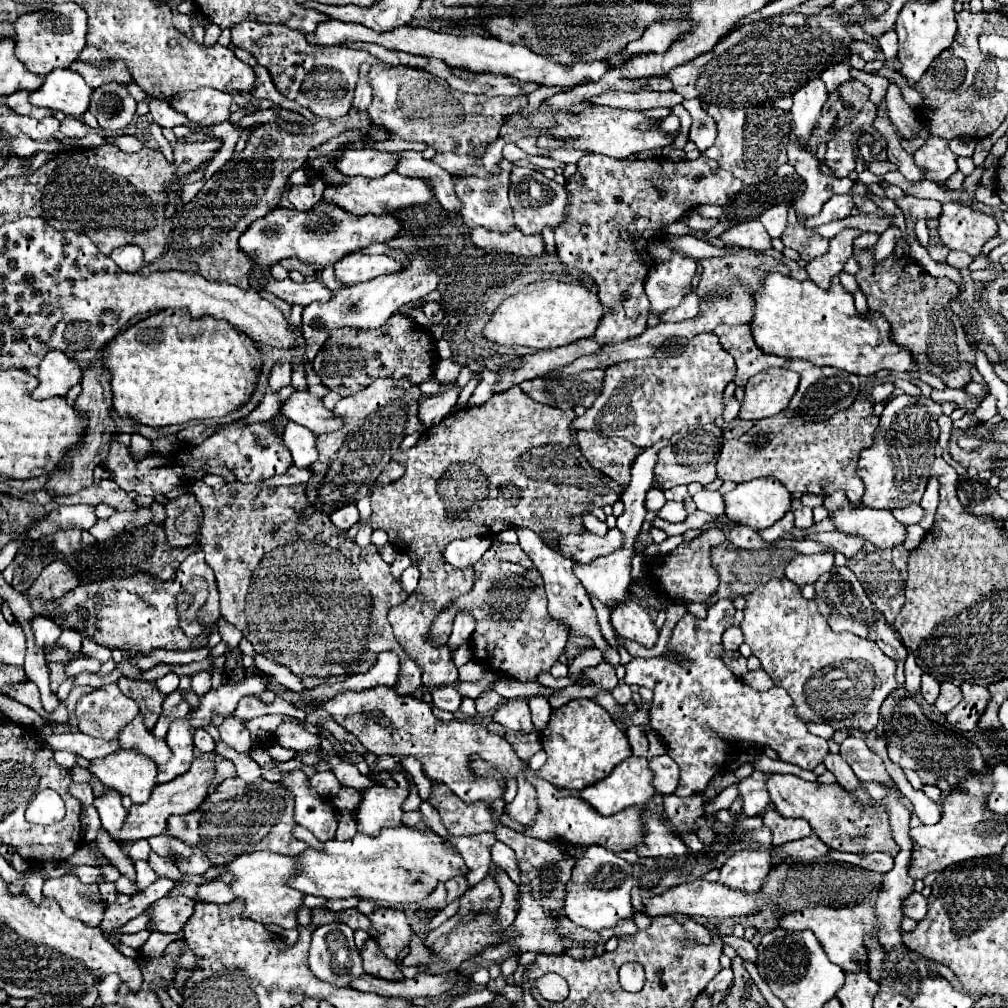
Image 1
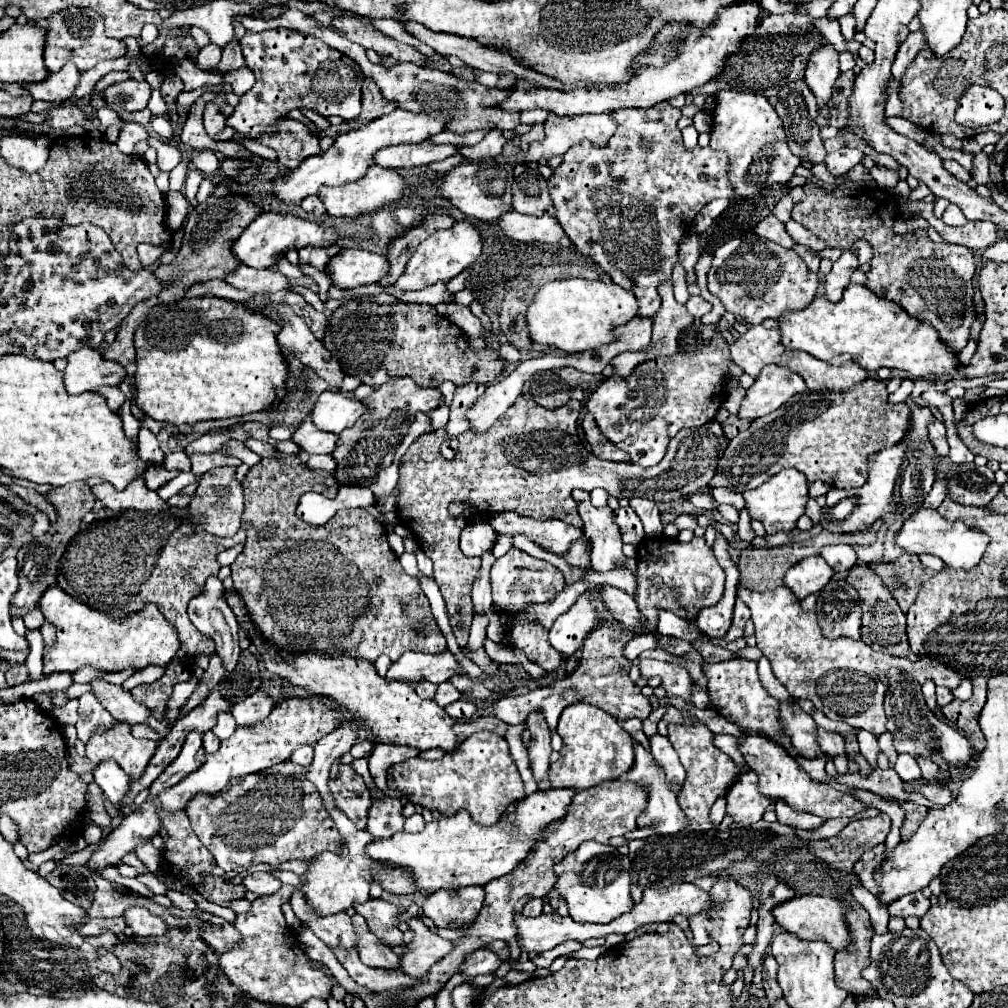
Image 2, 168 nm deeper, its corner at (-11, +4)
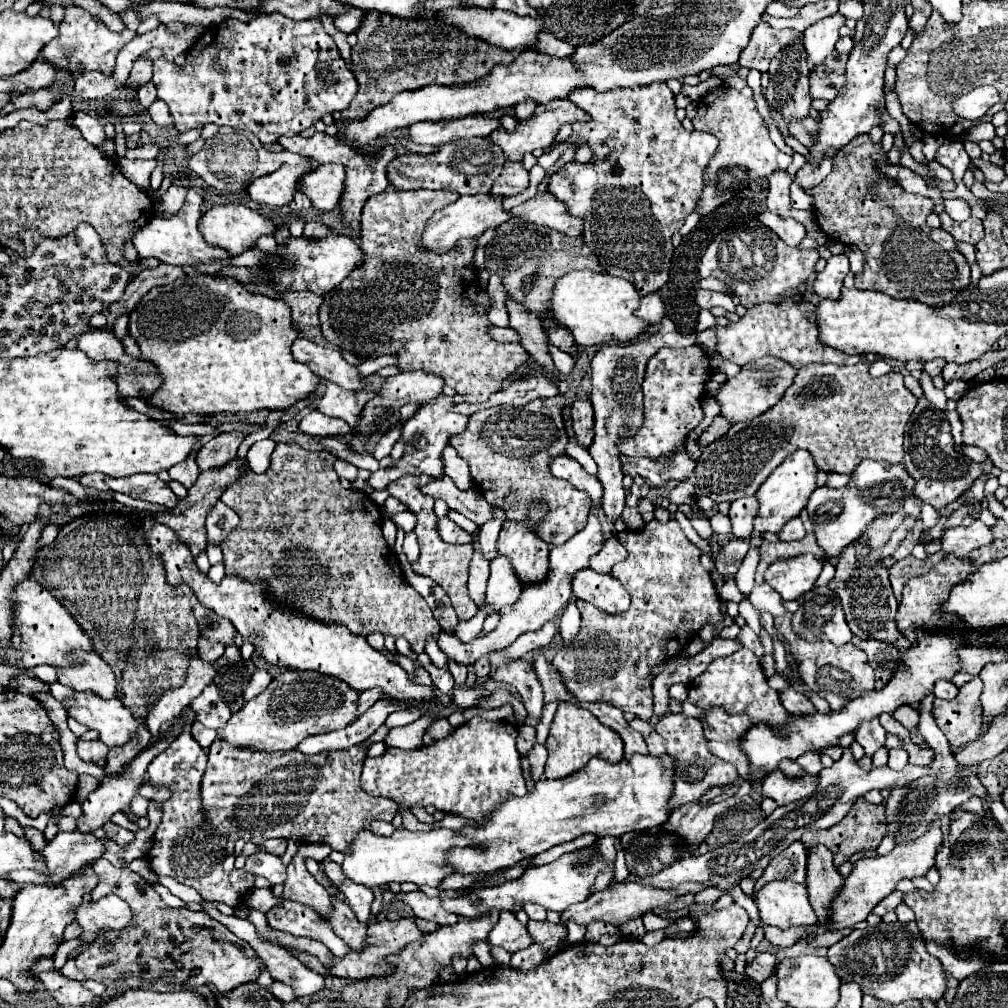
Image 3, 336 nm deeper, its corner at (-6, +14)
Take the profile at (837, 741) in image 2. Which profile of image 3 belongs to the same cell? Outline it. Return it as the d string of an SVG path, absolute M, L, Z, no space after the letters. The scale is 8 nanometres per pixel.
M794 688L780 690L778 696L780 696L780 700L784 702L784 708L786 708L790 714L814 714L814 710L816 710L816 708L810 704L810 700L808 700L804 694L796 692Z

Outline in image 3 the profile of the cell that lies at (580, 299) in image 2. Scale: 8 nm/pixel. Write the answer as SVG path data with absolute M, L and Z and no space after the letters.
M590 270L568 272L554 286L550 310L554 320L564 324L578 346L598 346L608 344L612 340L632 342L640 334L644 334L650 324L640 320L634 312L640 306L640 294L630 280L616 278L610 274L598 274Z

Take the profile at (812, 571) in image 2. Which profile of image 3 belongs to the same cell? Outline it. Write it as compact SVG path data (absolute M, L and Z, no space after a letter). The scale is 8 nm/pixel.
M798 556L794 560L778 560L770 564L764 580L782 596L782 600L798 600L812 590L820 572L822 560L814 556Z

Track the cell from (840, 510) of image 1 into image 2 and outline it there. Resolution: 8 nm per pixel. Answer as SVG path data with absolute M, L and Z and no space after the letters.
M919 508L919 512L915 512L909 520L905 520L903 528L895 534L895 542L909 554L939 556L949 568L957 568L957 570L973 568L981 560L985 546L989 544L987 536L983 536L979 530L967 528L963 522L949 522L943 516L939 516L937 510L931 508Z

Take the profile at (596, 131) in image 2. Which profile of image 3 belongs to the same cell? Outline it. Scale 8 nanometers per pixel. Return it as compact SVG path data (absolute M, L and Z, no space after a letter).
M552 100L548 104L538 104L536 110L534 110L534 114L528 120L522 120L522 122L518 120L514 132L508 132L508 130L500 128L500 130L494 130L492 132L490 140L504 150L504 154L508 156L508 160L520 162L526 152L534 152L536 148L548 146L556 138L560 126L564 122L574 124L574 122L582 122L582 120L588 120L588 116L584 116L584 112L576 104L570 104L570 100Z

